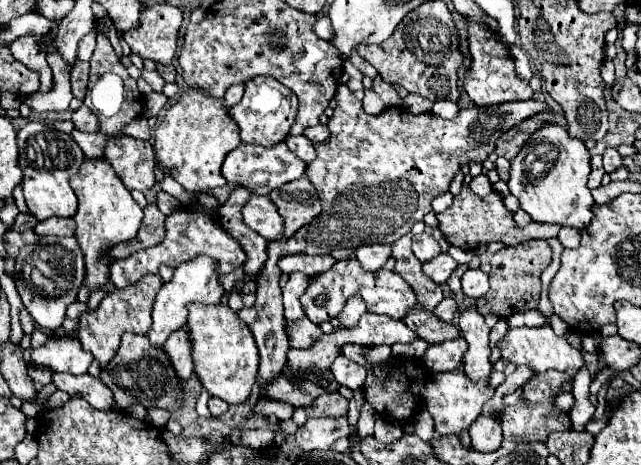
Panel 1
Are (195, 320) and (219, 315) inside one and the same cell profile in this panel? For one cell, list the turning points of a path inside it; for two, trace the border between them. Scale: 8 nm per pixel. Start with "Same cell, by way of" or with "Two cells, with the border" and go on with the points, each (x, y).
Same cell, by way of (206, 317)

